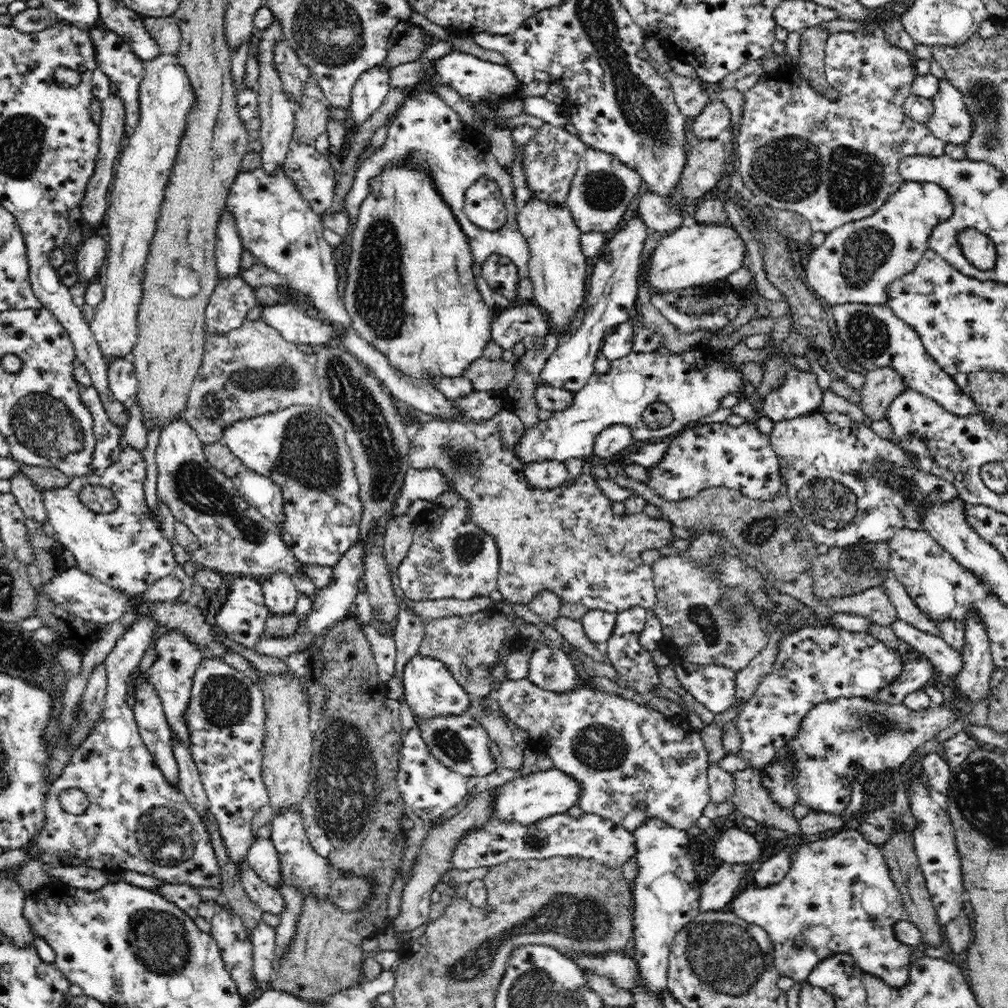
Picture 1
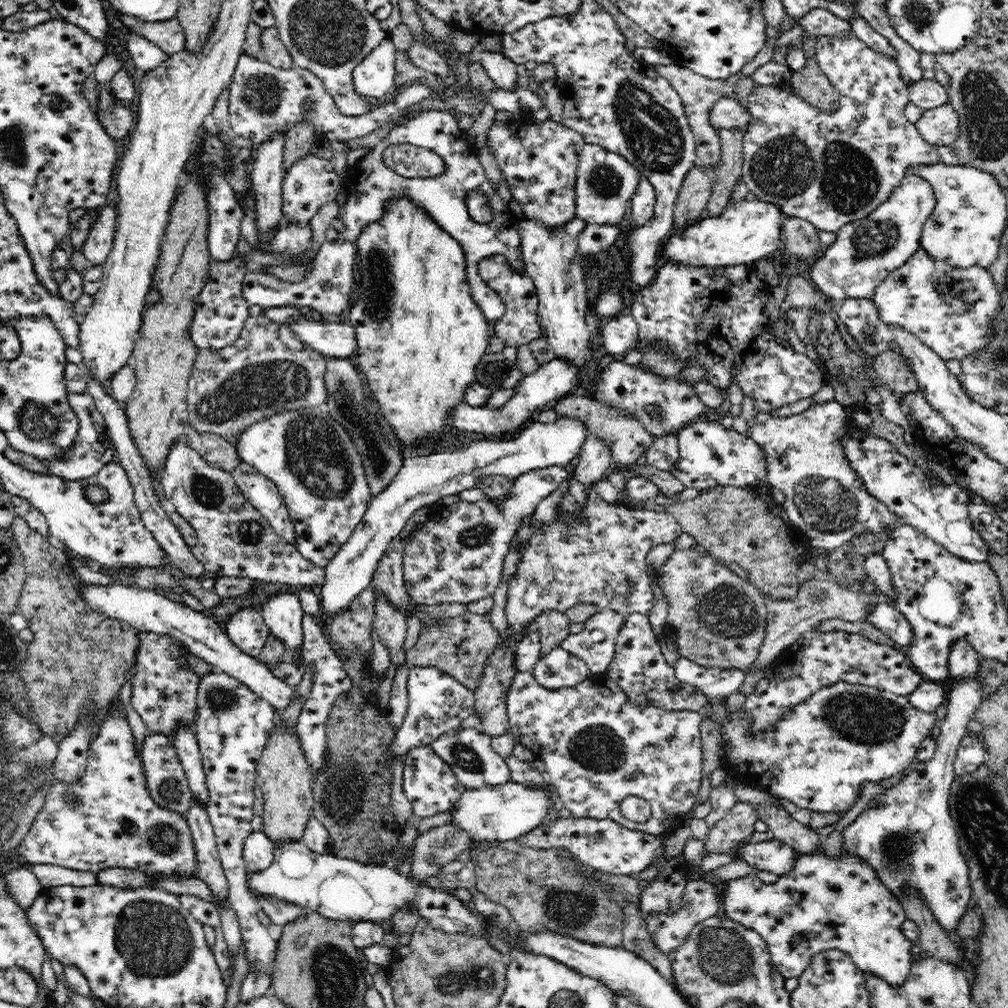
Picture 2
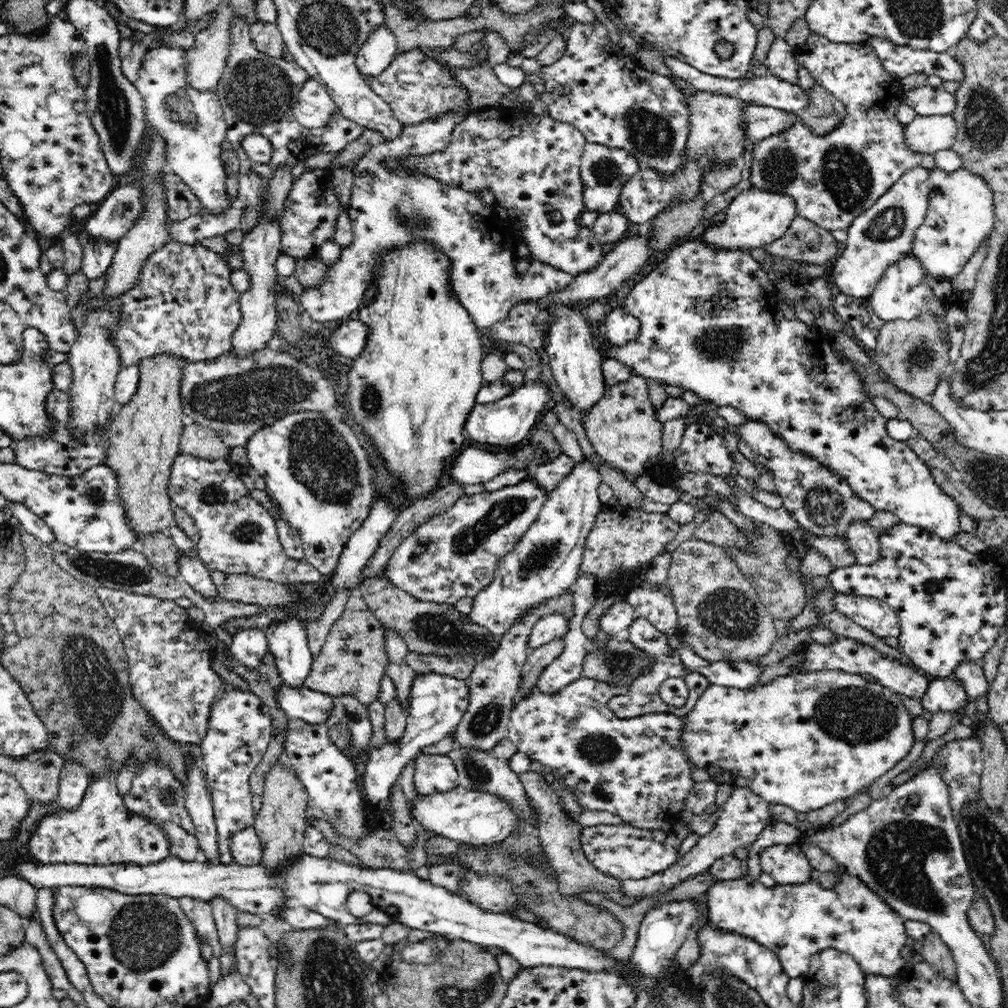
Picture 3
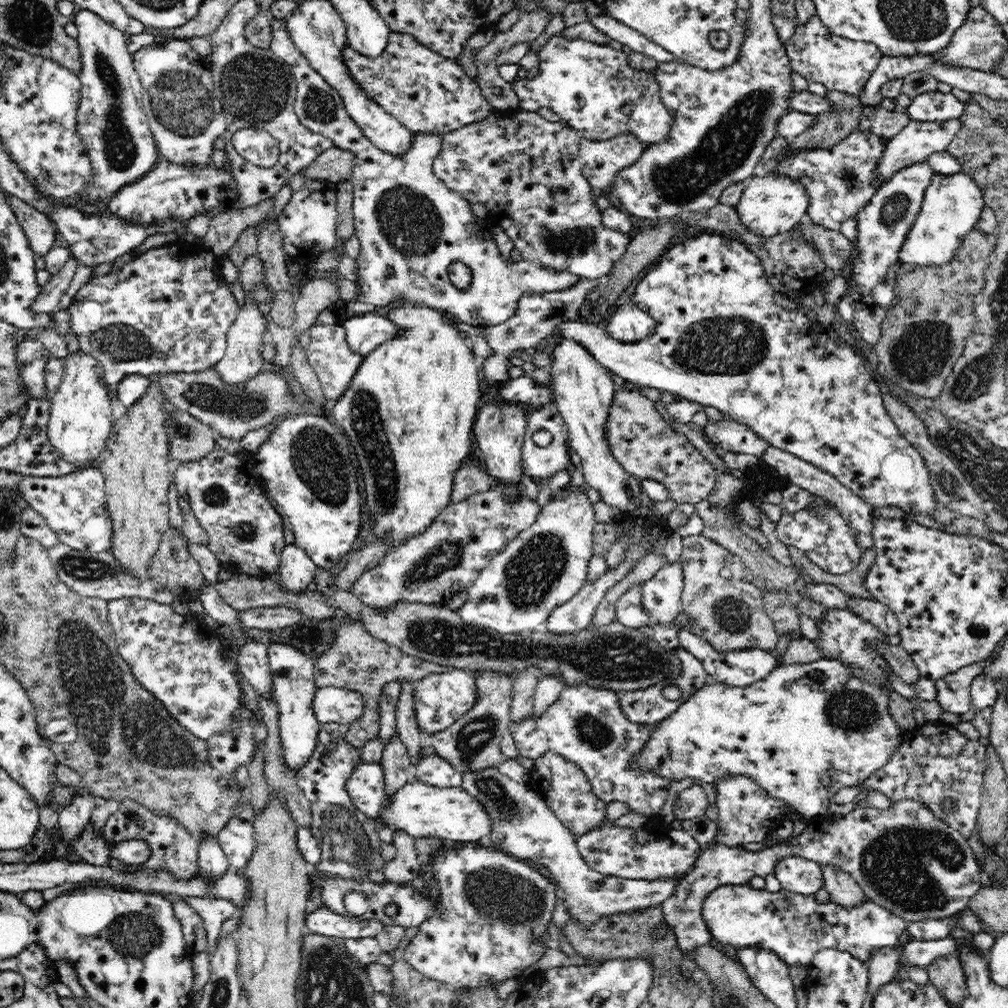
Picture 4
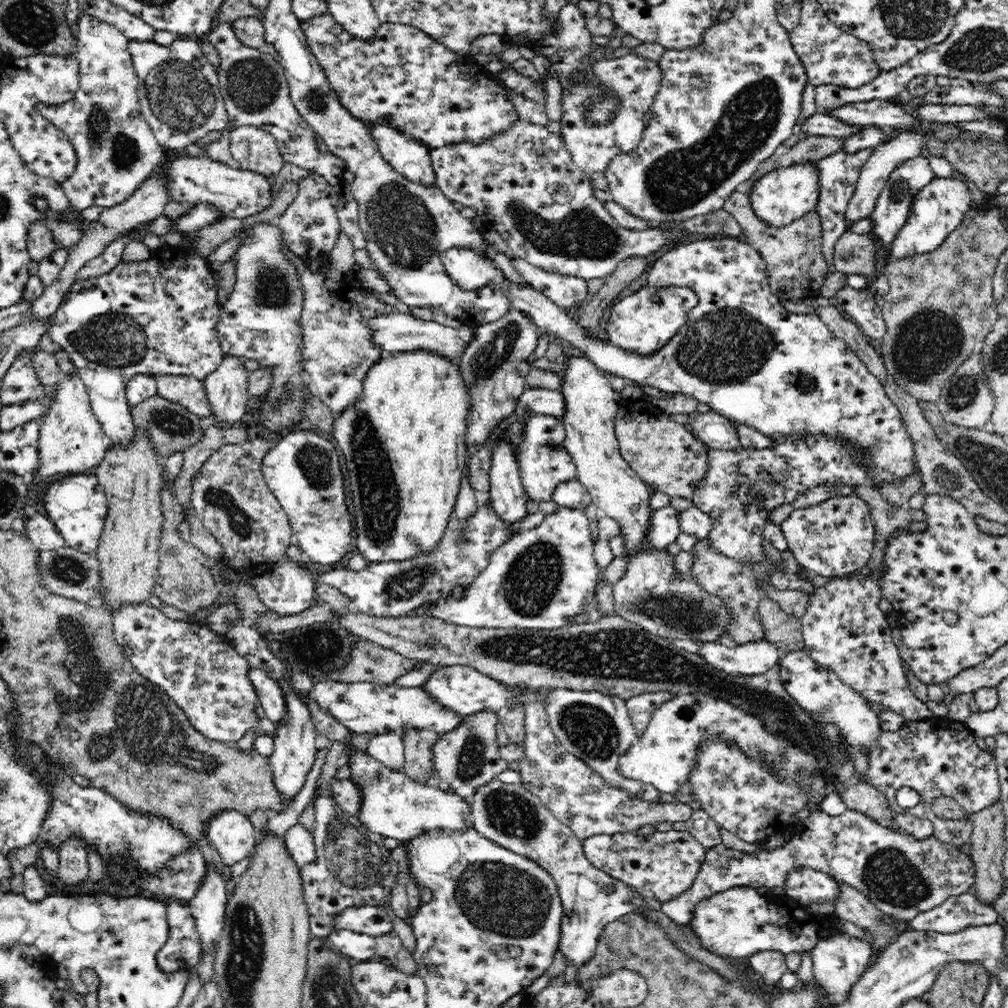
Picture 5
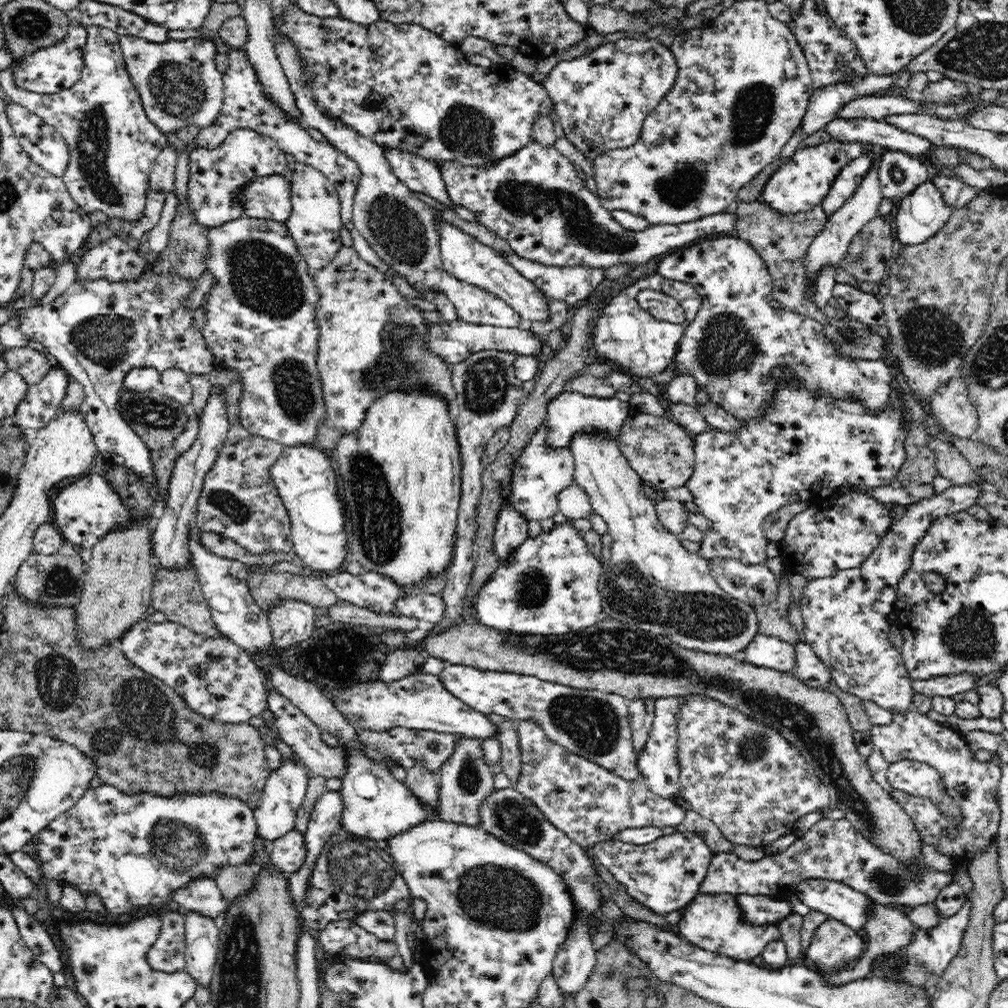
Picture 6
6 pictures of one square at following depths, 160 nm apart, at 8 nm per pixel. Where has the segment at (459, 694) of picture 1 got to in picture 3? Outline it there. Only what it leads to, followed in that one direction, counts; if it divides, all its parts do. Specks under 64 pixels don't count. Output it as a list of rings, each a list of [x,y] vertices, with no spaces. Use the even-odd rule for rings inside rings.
[[[440,673],[416,675],[406,710],[408,713],[404,734],[397,741],[387,740],[381,747],[370,749],[368,762],[364,766],[364,776],[361,777],[361,786],[364,788],[361,796],[367,808],[383,811],[388,806],[390,788],[398,780],[402,768],[410,760],[414,760],[422,752],[422,748],[432,746],[455,732],[468,708],[469,698],[468,684],[459,677]]]

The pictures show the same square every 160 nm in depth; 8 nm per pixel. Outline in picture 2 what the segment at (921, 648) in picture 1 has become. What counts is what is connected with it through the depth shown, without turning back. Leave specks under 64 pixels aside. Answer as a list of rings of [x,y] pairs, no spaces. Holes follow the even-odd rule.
[[[878,602],[876,606],[872,606],[864,620],[892,638],[897,647],[908,646],[912,641],[912,625],[896,607],[890,606],[887,602]]]

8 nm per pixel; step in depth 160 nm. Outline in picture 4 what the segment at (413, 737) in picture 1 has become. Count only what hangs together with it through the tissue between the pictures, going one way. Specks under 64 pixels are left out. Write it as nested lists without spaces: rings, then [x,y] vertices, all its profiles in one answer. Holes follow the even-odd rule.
[[[436,754],[425,755],[415,766],[415,774],[412,777],[424,784],[438,788],[460,787],[462,777],[448,760],[440,758]]]

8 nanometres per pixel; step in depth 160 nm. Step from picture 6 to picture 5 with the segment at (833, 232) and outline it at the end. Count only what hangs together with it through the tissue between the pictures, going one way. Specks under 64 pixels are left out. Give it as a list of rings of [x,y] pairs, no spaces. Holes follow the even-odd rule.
[[[900,131],[894,133],[886,143],[878,145],[873,149],[870,158],[860,171],[856,191],[852,194],[852,198],[848,202],[848,208],[846,208],[846,212],[844,212],[846,228],[848,228],[851,222],[868,218],[872,214],[878,196],[880,196],[886,182],[889,180],[892,170],[904,160],[910,160],[910,158],[925,154],[926,144],[928,144],[928,140],[931,139],[932,133],[926,131]]]

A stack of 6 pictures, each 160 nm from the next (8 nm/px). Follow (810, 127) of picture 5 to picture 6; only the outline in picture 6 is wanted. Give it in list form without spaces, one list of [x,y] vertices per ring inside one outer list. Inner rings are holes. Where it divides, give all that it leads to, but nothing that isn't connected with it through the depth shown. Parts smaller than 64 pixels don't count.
[[[836,117],[823,129],[831,136],[832,142],[872,144],[877,148],[892,148],[909,155],[926,154],[928,150],[938,147],[923,136],[906,132],[884,120],[872,118],[850,120]]]

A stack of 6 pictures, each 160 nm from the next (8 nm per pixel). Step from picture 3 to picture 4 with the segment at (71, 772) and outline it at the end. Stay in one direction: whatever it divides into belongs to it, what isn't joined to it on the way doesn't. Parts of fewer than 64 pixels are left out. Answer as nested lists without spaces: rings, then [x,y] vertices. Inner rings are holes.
[[[80,789],[75,799],[71,800],[62,811],[59,812],[59,828],[62,832],[63,842],[75,839],[90,822],[90,814],[96,808],[96,799],[86,789]]]

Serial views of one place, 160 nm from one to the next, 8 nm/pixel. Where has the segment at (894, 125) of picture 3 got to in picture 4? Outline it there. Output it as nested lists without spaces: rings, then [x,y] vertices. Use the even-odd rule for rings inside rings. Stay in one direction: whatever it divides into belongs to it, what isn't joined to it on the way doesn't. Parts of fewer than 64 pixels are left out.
[[[817,14],[807,23],[798,25],[794,33],[785,45],[793,72],[802,75],[809,82],[822,83],[828,91],[845,92],[859,97],[884,56],[873,43],[852,41],[834,35]],[[854,129],[831,149],[810,149],[798,151],[790,158],[782,157],[772,172],[787,173],[800,180],[809,195],[807,219],[825,229],[839,231],[842,222],[855,218],[881,188],[877,183],[876,164],[887,142],[886,137]]]

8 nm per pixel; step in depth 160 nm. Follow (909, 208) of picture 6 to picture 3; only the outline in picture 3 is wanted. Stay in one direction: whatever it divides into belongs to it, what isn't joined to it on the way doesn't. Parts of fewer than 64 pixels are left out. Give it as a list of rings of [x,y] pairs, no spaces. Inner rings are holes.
[[[964,167],[952,172],[933,168],[928,185],[931,188],[928,212],[924,222],[916,229],[910,254],[933,278],[956,276],[994,228],[992,190],[980,176]]]

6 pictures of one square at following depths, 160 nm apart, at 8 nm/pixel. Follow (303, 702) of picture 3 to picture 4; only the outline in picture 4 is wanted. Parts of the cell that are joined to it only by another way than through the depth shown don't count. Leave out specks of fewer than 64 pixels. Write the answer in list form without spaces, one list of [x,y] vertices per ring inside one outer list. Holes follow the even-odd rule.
[[[335,685],[317,689],[313,696],[312,708],[320,725],[328,723],[350,725],[360,719],[366,711],[362,692],[336,688]]]

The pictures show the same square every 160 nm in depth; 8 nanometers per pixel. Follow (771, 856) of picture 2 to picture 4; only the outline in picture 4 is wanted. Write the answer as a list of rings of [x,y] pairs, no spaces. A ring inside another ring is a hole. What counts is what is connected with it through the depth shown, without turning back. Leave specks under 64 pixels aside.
[[[789,856],[780,860],[773,876],[781,883],[782,889],[794,894],[810,896],[824,888],[821,866],[802,856]]]

